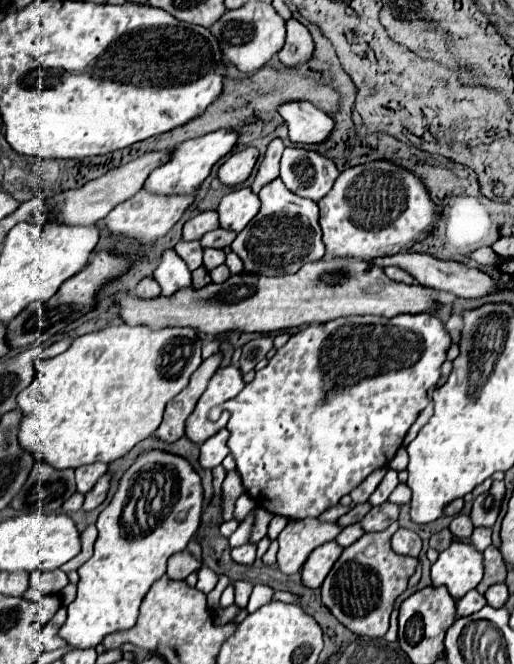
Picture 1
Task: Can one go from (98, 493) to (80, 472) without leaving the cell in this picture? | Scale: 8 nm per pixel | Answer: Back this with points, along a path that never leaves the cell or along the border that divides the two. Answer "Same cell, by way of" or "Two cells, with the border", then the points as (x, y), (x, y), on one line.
Two cells, with the border (85, 494), (93, 489), (97, 481), (106, 474)

